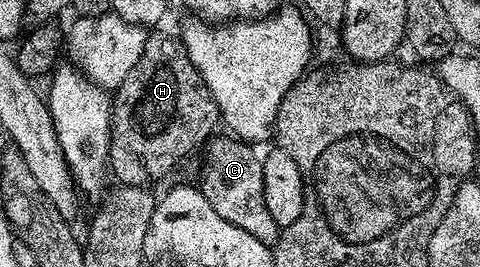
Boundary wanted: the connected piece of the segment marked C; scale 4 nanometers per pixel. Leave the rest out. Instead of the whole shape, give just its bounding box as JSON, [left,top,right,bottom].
[203,133,280,245]

